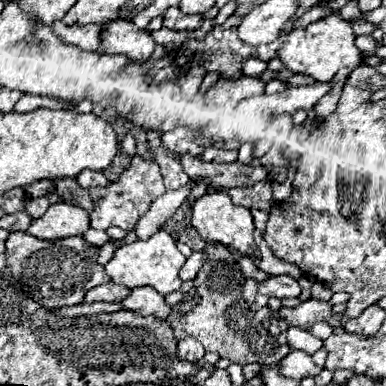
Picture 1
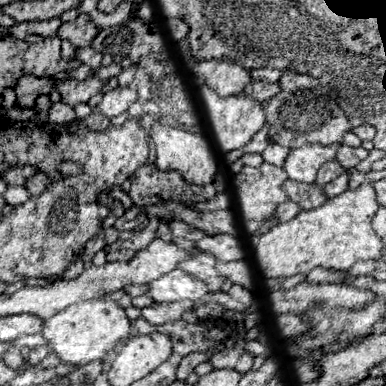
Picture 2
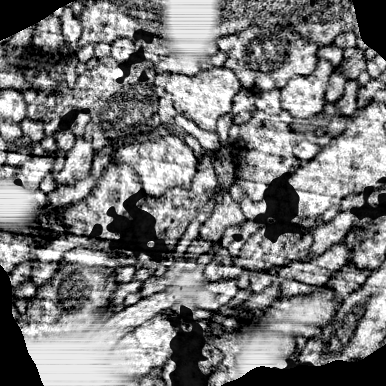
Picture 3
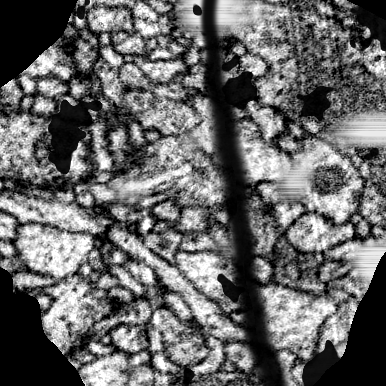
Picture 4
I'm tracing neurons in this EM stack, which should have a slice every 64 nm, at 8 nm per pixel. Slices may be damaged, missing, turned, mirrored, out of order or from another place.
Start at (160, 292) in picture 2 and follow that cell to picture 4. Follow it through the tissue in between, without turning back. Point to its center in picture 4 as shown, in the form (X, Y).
(143, 274)

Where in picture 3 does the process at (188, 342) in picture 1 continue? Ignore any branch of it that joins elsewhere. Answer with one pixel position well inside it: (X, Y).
(122, 49)

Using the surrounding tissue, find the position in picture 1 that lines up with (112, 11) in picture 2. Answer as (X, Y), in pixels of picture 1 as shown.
(272, 377)

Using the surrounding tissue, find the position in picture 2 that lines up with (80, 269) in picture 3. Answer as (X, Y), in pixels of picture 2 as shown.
(76, 198)

